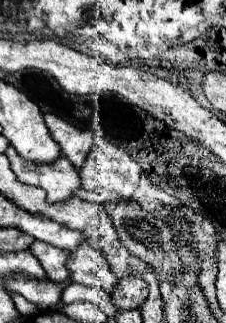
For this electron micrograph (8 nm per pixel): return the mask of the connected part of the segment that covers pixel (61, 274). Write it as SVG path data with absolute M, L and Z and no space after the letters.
M43 241L31 243L29 251L39 259L39 263L45 269L49 281L55 281L55 283L67 283L69 281L69 271L65 267L65 261L67 261L69 251L57 249L57 247L47 245Z

